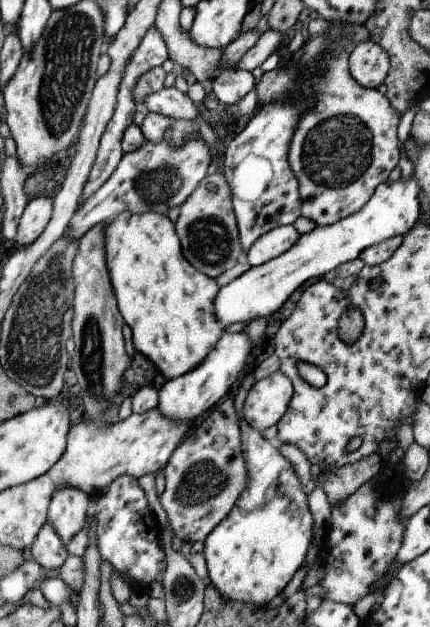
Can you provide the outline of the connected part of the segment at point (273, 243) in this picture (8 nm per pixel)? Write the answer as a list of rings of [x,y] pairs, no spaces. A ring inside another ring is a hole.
[[[278,226],[262,234],[243,256],[248,264],[253,267],[260,265],[280,254],[295,244],[300,234],[291,226]]]

